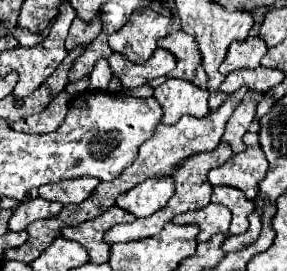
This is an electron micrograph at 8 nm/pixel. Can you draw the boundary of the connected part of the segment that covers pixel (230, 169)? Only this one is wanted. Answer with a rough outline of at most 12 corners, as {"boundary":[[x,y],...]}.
{"boundary":[[247,132],[247,148],[225,166],[209,170],[213,186],[243,190],[255,200],[267,166],[257,132]]}

